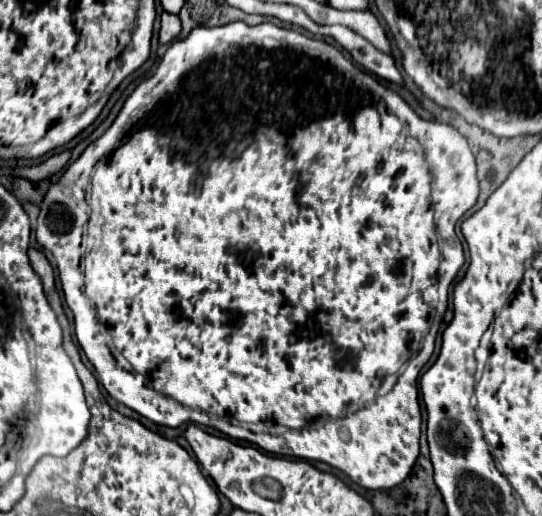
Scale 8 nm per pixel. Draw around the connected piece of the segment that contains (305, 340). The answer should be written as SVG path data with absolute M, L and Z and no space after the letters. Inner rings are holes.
M233 22L233 24L227 24L227 26L217 26L217 28L207 28L207 26L197 26L197 28L193 28L193 30L191 30L191 32L189 32L189 36L187 36L187 38L183 38L183 39L177 39L177 40L175 40L175 42L173 42L173 44L171 44L171 46L169 46L169 50L167 50L167 52L165 52L165 56L163 56L163 60L161 60L161 62L159 62L159 66L157 66L157 70L155 70L155 72L153 72L153 76L151 76L151 78L147 78L147 80L143 80L143 82L141 82L141 84L139 84L139 86L137 86L137 88L135 88L135 90L133 90L133 94L131 94L131 96L129 96L129 98L127 98L127 100L125 100L125 104L123 104L123 108L121 108L121 112L119 112L119 116L117 116L117 118L115 118L115 122L113 122L113 124L111 124L111 128L109 128L109 130L107 130L107 132L105 132L105 134L103 134L103 136L101 136L101 138L99 138L99 140L95 140L95 142L93 142L93 144L89 144L89 146L87 146L87 148L85 148L85 152L83 152L83 154L81 154L81 156L79 156L79 158L77 158L77 160L75 160L75 162L73 162L73 164L71 164L71 166L69 166L69 168L67 168L67 170L65 170L65 174L63 174L63 176L61 176L61 178L59 178L59 182L55 182L55 184L53 184L53 186L51 186L51 188L49 188L49 192L47 192L47 194L45 194L45 200L43 200L43 202L41 202L41 212L39 212L39 220L37 220L37 242L39 242L39 246L41 246L41 248L45 248L45 250L49 250L49 252L51 252L51 254L53 254L53 256L55 256L55 262L57 262L57 270L59 270L59 278L61 278L61 284L63 284L63 292L65 292L65 300L67 300L67 306L69 306L69 308L71 308L71 310L73 310L73 314L75 314L75 334L77 334L77 340L79 340L79 346L81 346L81 348L83 348L83 352L85 352L85 356L87 356L87 358L89 358L89 362L91 362L91 364L93 364L93 366L95 366L95 372L97 372L97 380L99 380L99 382L101 382L101 384L103 384L103 388L105 388L105 390L107 390L107 394L109 394L109 396L111 396L111 398L113 398L113 400L117 400L117 402L121 402L121 404L125 404L125 406L129 406L129 408L131 408L131 410L135 410L135 412L137 412L137 414L141 414L141 416L145 416L145 418L147 418L147 420L151 420L151 422L155 422L155 424L161 424L161 426L171 426L171 428L177 428L177 426L181 426L181 424L185 424L185 422L193 422L193 424L199 424L199 426L209 426L209 428L217 428L217 430L219 430L219 432L221 432L221 434L225 434L225 436L229 436L229 438L233 438L233 440L245 440L245 442L251 442L251 444L257 444L257 446L259 446L259 448L263 448L263 450L265 450L265 452L271 452L271 454L279 454L279 456L293 456L293 458L303 458L303 460L317 460L317 462L325 462L325 464L329 464L329 466L333 466L333 468L337 468L337 470L341 470L341 472L343 472L343 474L347 474L347 476L349 476L349 478L351 478L351 482L355 482L355 484L359 484L359 486L363 486L363 488L367 488L367 490L389 490L389 488L393 488L393 486L397 486L397 484L401 484L401 482L403 482L403 480L405 480L405 478L407 478L407 474L409 474L409 472L411 472L411 468L413 468L413 466L415 466L415 462L417 462L417 458L419 458L419 438L421 438L421 410L419 410L419 392L417 392L417 378L419 378L419 372L421 372L421 368L423 368L423 366L425 366L425 364L427 364L427 360L429 360L429 358L431 358L431 354L433 354L433 350L435 350L435 336L437 336L437 330L439 330L439 324L441 324L441 320L443 320L443 314L445 314L445 310L447 310L447 306L448 306L448 304L447 304L447 302L445 302L445 299L448 299L448 291L449 291L449 288L450 288L450 287L451 287L451 285L452 285L452 283L453 283L453 281L454 281L454 279L455 279L455 277L456 277L456 276L457 276L457 272L459 272L459 268L461 268L461 266L463 266L463 262L465 262L465 256L463 256L463 246L461 246L461 242L459 242L459 238L457 238L457 234L455 234L455 224L457 224L457 222L459 222L459 218L461 218L461 216L463 216L463 214L465 214L465 212L467 212L467 210L469 210L469 208L473 208L473 204L475 204L475 202L477 202L477 196L479 196L479 182L477 182L477 174L475 174L475 156L473 156L473 152L471 152L471 150L469 150L469 144L467 144L467 140L465 140L465 138L463 138L463 136L461 136L461 134L459 134L459 132L457 132L457 130L455 130L455 128L453 128L453 126L449 126L449 124L439 124L439 122L427 122L427 120L423 120L423 118L419 118L419 116L417 116L417 114L415 114L415 112L413 112L413 110L411 110L411 112L409 112L409 110L407 110L407 112L405 112L405 106L409 106L409 104L407 104L407 102L405 102L405 100L401 100L401 98L399 98L399 96L397 96L397 94L395 94L395 92L393 92L393 90L389 90L389 88L381 88L381 86L379 86L379 82L377 82L377 78L373 78L373 76L369 76L369 74L367 74L367 72L363 72L363 70L361 70L361 68L357 68L357 66L355 66L355 64L353 64L353 62L351 62L351 60L349 60L349 58L345 58L345 56L343 56L343 54L341 54L341 52L339 52L339 50L337 50L337 48L335 48L335 46L331 46L331 44L327 44L327 42L321 42L321 40L313 40L313 38L307 38L307 36L303 36L303 34L301 34L301 32L297 32L297 30L289 30L289 28L279 28L279 26L275 26L275 24L271 24L271 22L265 22L265 24L259 24L259 26L247 26L247 24L245 24L245 22ZM443 262L447 262L447 264L449 264L449 274L445 274L445 272L441 272L441 264L443 264ZM155 304L159 304L159 306L157 306L157 314L159 314L159 316L155 316L155 314L153 314L153 312L151 312L151 310L153 310L153 306L155 306ZM435 312L437 312L437 318L435 318L435 322L433 322L433 326L431 326L431 322L429 322L429 320L431 320L431 316L435 316ZM405 362L407 362L407 368L405 368L405 372L403 372L403 374L401 374L401 376L399 376L399 380L397 380L397 382L395 382L395 386L391 386L391 388L393 388L393 390L391 390L391 388L389 388L389 394L385 394L385 396L379 396L379 382L383 382L383 378L385 378L385 376L389 376L389 374L397 374L397 370L399 370L399 368L401 368L401 366L403 366L403 364L405 364Z

